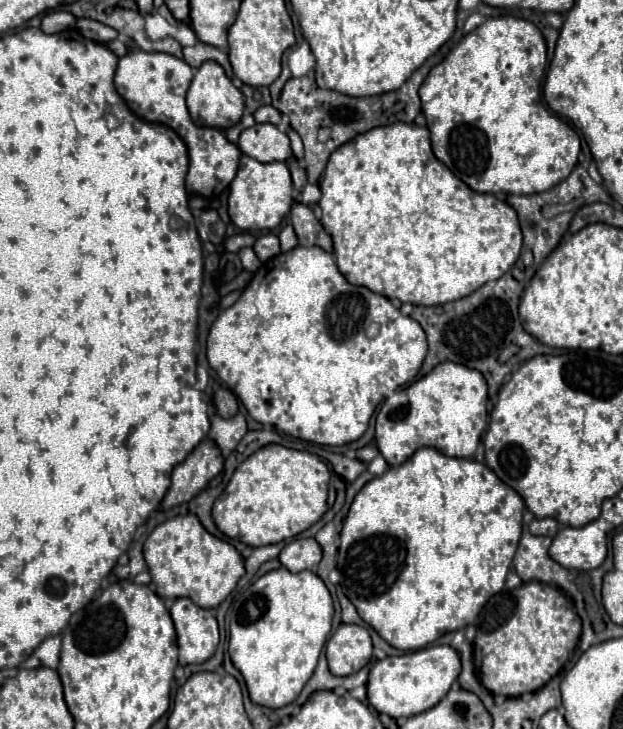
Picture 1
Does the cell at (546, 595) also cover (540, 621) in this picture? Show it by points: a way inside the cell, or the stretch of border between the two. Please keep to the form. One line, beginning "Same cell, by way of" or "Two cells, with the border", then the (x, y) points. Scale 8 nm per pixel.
Same cell, by way of (545, 607)

